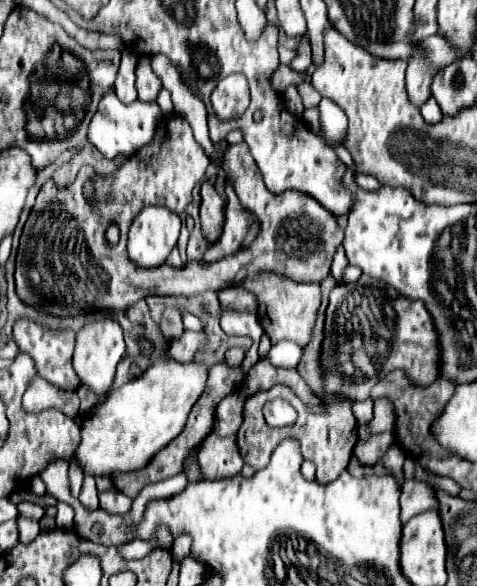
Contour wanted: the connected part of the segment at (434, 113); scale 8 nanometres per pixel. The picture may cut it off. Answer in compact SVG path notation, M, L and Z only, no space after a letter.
M430 98L422 108L422 116L424 116L424 120L426 122L440 122L442 120L442 112L440 112L440 108L438 108L438 104L434 102L434 98Z

